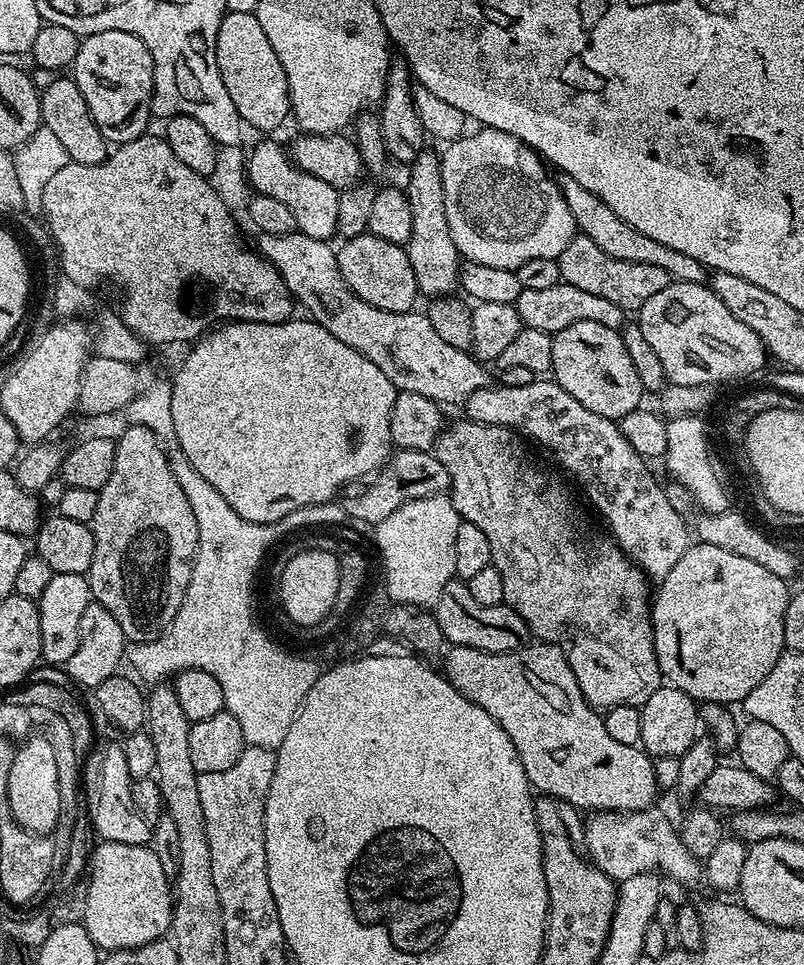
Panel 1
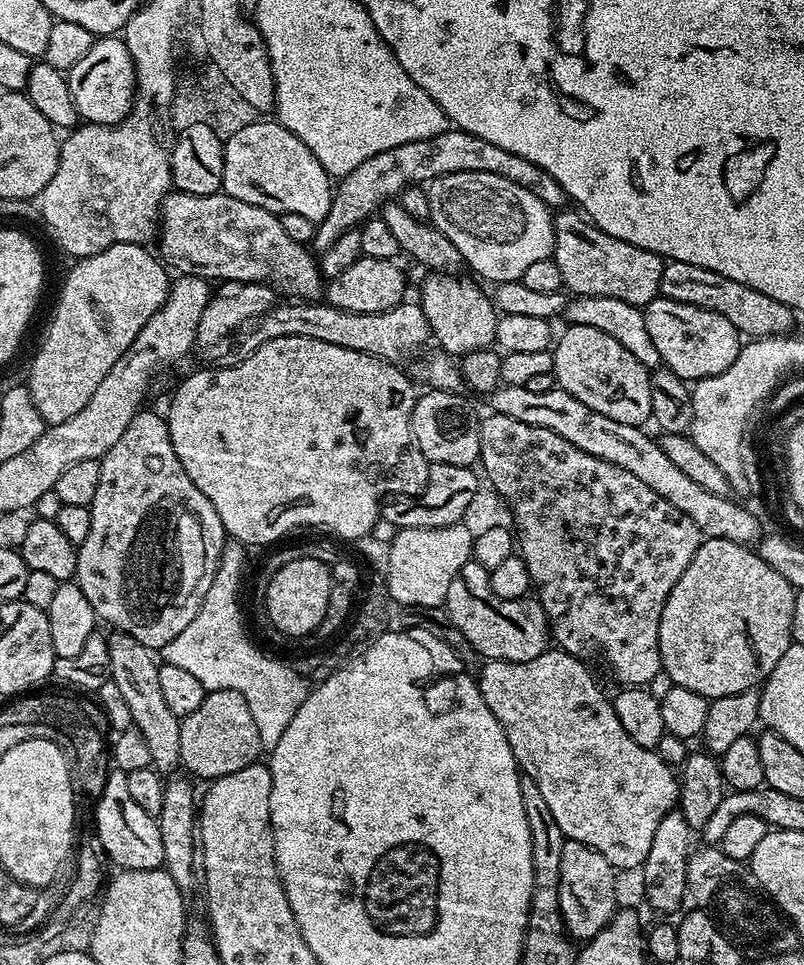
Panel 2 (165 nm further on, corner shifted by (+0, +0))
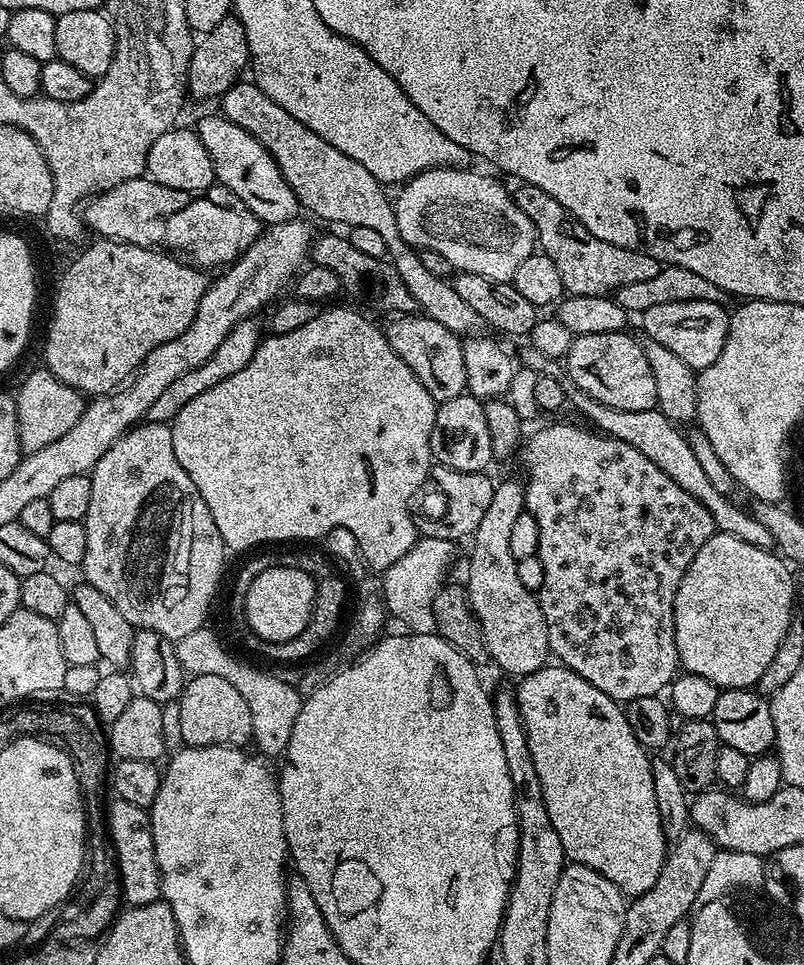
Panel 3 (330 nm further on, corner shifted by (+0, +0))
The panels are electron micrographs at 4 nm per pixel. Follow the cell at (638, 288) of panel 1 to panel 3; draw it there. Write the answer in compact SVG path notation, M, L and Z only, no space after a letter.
M521 183L520 189L515 189L514 199L518 210L526 214L526 218L532 220L532 225L536 228L536 242L539 251L543 252L550 262L554 262L554 267L558 270L558 275L562 278L562 286L569 296L581 296L582 294L594 294L595 296L612 296L622 286L630 286L633 282L646 282L658 274L661 263L650 254L638 250L626 250L622 246L614 246L614 242L602 242L602 238L594 238L586 226L582 226L578 221L573 220L572 215L558 202L558 198L550 198L546 190L538 190L538 186Z

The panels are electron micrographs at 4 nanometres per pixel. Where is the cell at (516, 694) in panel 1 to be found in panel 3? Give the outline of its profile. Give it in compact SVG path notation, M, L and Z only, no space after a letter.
M563 666L552 667L542 667L534 674L523 677L517 683L520 685L515 685L514 688L518 710L522 714L526 730L526 742L530 742L530 754L534 758L534 770L538 770L538 782L542 786L542 798L546 802L546 814L550 814L550 822L554 822L554 830L558 830L564 855L571 863L590 866L590 870L598 870L598 874L610 878L610 882L614 882L614 886L618 886L618 890L623 892L625 897L635 898L646 894L646 890L650 890L650 886L658 882L658 874L662 870L666 855L666 843L664 844L666 829L662 826L662 818L658 818L658 801L654 799L654 778L649 749L641 745L638 738L634 738L630 730L628 713L617 701L602 694L598 686L590 686L590 682L586 682L586 678L582 678L577 672Z

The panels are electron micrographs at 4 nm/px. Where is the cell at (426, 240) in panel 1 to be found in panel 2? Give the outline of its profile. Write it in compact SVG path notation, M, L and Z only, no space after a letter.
M434 272L425 277L418 303L429 323L431 339L435 342L437 340L441 344L437 345L453 358L462 357L474 350L492 348L496 344L498 319L498 309L493 297L489 293L487 296L475 279L467 280L464 274Z

